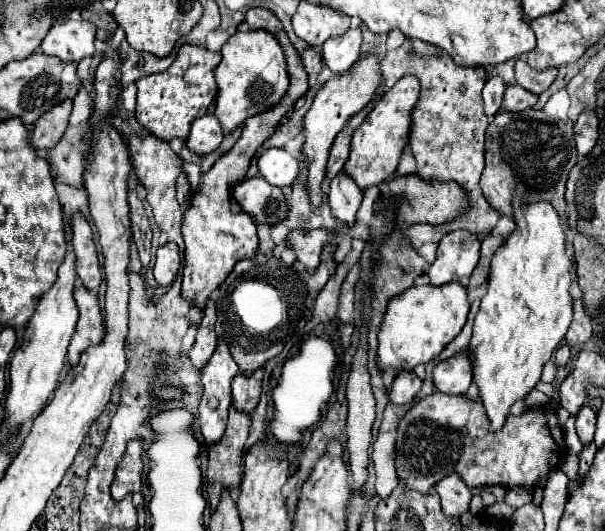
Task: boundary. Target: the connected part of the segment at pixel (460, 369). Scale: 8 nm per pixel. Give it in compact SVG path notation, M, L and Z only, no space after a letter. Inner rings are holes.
M459 351L451 359L439 363L433 371L435 387L445 395L465 395L473 383L473 365L471 353Z

